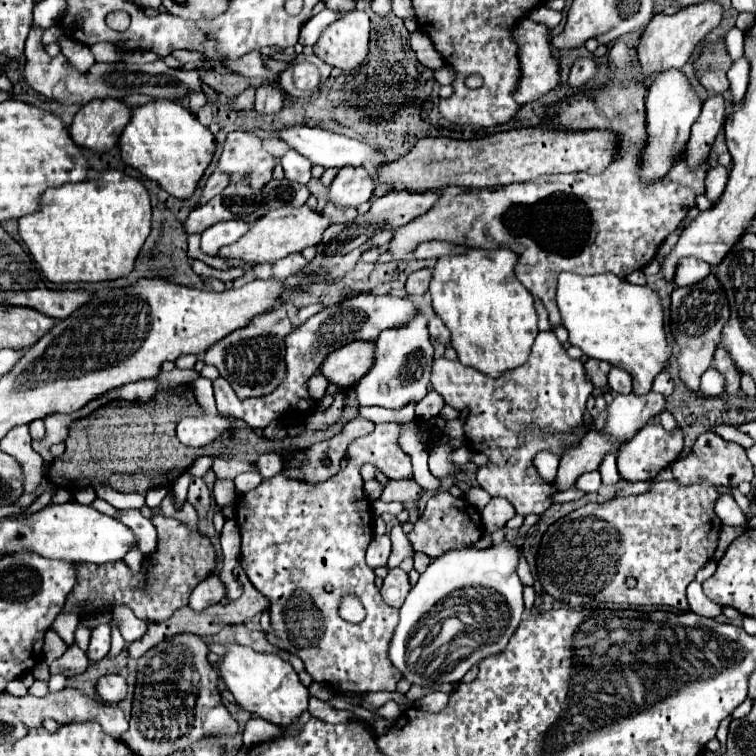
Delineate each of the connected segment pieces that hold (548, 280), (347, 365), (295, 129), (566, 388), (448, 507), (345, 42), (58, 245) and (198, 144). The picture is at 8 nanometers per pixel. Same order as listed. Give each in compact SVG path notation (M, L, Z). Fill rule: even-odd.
M616 43L610 51L608 75L612 79L626 79L628 83L590 93L580 101L562 103L558 117L550 123L564 131L608 129L622 135L620 157L604 173L550 175L492 189L444 187L440 199L428 213L394 233L384 255L396 259L412 253L418 243L432 239L474 249L510 249L518 257L514 273L532 297L540 299L548 309L550 329L562 325L556 307L556 281L562 271L578 275L614 273L624 279L632 271L644 269L656 257L660 243L684 219L688 211L684 203L694 207L696 195L704 193L706 169L698 167L696 171L688 171L686 161L680 159L664 179L650 185L640 181L638 157L646 147L646 87L632 81L634 73L634 49Z
M352 341L326 357L320 373L330 381L352 387L374 365L374 341Z
M306 125L284 127L278 131L278 135L290 149L322 167L340 169L344 165L364 165L364 161L368 161L376 153L376 149L360 141Z
M540 331L528 361L500 377L488 377L460 361L442 357L434 359L430 367L430 383L446 405L466 413L466 443L488 457L488 463L478 467L478 485L492 497L508 499L522 517L544 513L554 503L552 497L558 487L538 475L534 457L540 451L560 455L566 445L578 441L576 431L584 423L586 401L594 391L594 385L586 379L584 363L568 357L554 331Z
M438 491L434 497L430 497L422 517L414 523L414 529L408 533L408 539L414 551L422 549L422 553L434 559L452 547L474 545L482 537L482 533L484 533L484 527L482 527L480 511L466 497L452 497L450 493Z
M350 11L324 29L313 46L314 53L332 67L350 71L368 55L370 19L364 11Z
M104 171L98 181L48 189L42 203L42 211L18 219L18 231L50 283L112 281L134 269L152 219L150 197L140 181L120 171Z
M158 99L142 107L134 107L132 119L120 137L120 151L126 165L156 181L170 195L190 199L214 157L216 141L210 129L204 127L190 109L176 101Z

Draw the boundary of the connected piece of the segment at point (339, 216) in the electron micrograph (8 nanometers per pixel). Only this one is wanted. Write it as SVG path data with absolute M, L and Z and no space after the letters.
M328 203L322 213L330 217L332 223L348 223L348 221L354 221L354 217L358 215L354 207L334 207L332 203Z

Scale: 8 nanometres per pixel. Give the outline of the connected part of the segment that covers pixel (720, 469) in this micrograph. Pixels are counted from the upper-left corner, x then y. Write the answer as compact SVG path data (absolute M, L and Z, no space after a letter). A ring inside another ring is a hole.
M706 431L702 435L698 435L698 439L694 441L690 453L678 461L672 463L672 475L676 479L676 483L680 485L694 485L700 481L712 481L716 485L734 489L740 481L752 481L754 477L754 467L746 457L746 451L736 445L736 443L728 443L722 437L718 437L714 431Z

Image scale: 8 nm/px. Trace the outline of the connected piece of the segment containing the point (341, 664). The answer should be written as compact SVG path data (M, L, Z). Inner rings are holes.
M382 423L376 425L374 433L354 439L348 447L352 459L348 461L346 469L318 485L308 485L282 473L264 479L256 489L242 495L236 509L236 523L242 533L240 565L252 585L270 599L270 631L266 633L266 639L272 645L298 655L312 679L326 687L334 687L332 691L338 695L396 691L396 683L402 679L402 673L388 659L388 645L394 635L394 627L398 625L398 609L392 609L382 601L380 591L374 587L376 575L364 561L366 547L372 541L372 517L362 517L366 515L362 511L368 511L368 503L364 501L360 477L360 465L364 463L374 463L390 479L412 477L410 457L402 453L396 443L400 429L400 423ZM326 583L334 587L332 593L324 591ZM346 593L358 595L366 607L366 619L360 625L346 623L336 613L340 599Z

